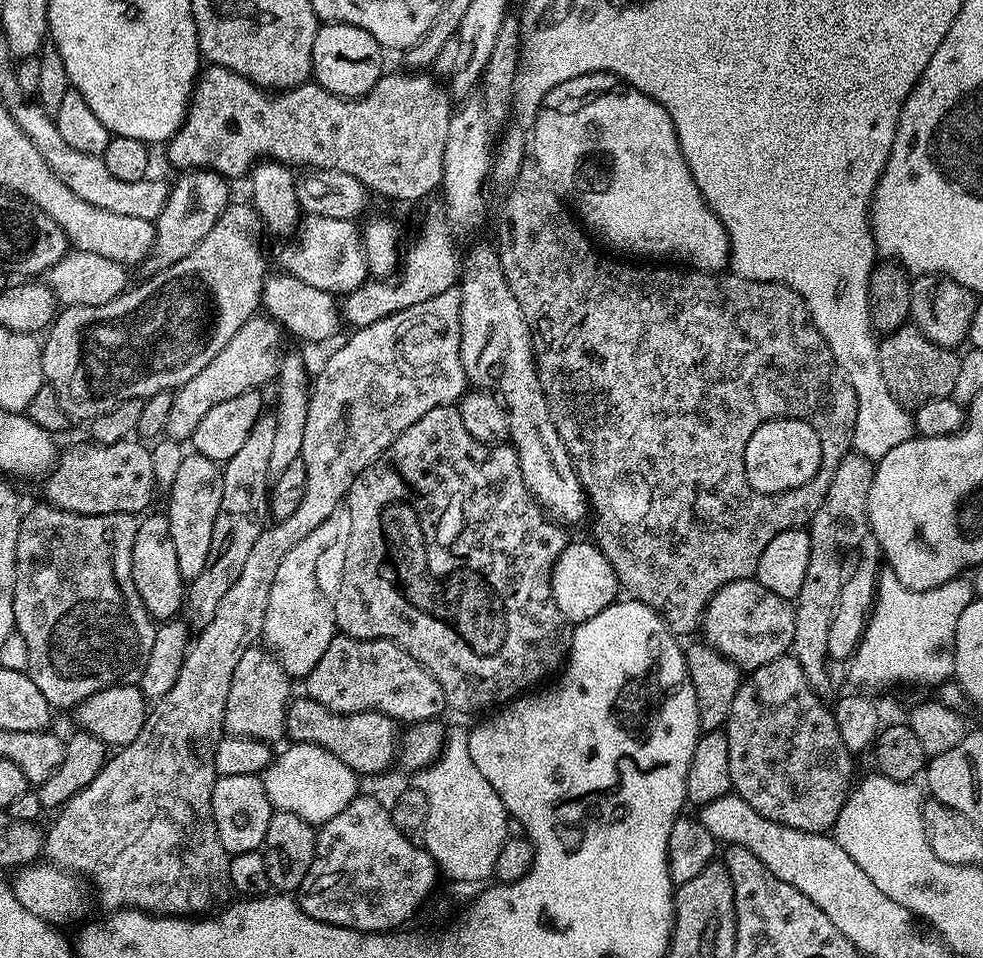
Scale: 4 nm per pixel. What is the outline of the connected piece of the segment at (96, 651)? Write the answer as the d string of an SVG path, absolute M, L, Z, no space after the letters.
M40 502L37 508L25 511L20 517L18 542L16 543L16 581L14 582L14 622L15 631L26 638L26 651L30 654L27 674L42 690L42 694L52 705L53 709L75 709L90 694L98 694L98 690L106 690L110 686L119 684L136 684L142 678L142 670L146 670L146 661L150 659L150 650L154 647L154 634L158 627L157 621L152 619L146 610L142 598L138 598L138 590L134 586L132 577L132 551L134 550L134 534L138 523L136 516L130 514L74 514L53 504Z

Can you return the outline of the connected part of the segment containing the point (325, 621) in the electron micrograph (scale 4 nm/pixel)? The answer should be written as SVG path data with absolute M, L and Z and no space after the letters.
M341 506L337 512L330 514L322 526L318 526L302 538L282 558L278 574L274 574L274 586L270 586L270 602L266 602L266 618L262 622L262 644L275 656L278 663L292 678L303 678L318 666L318 658L326 654L326 646L338 634L336 626L336 609L330 596L320 589L316 581L316 571L320 568L320 559L327 548L339 545L348 531L348 510Z

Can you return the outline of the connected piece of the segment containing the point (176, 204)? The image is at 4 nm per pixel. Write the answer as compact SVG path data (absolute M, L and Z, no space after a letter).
M207 168L184 170L168 189L168 200L156 215L156 241L148 257L142 262L145 273L161 272L174 262L182 262L210 230L214 230L214 222L218 222L220 215L226 211L230 203L228 197L229 181L216 172L209 172Z

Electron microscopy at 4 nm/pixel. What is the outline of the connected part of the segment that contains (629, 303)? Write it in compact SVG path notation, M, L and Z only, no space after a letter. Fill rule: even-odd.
M531 158L525 159L520 165L518 178L514 178L507 192L508 197L500 208L498 251L502 274L506 274L510 294L514 294L514 298L518 298L518 306L522 306L522 314L532 335L536 373L544 388L550 418L558 430L558 438L562 438L570 454L594 516L596 512L596 521L592 524L592 532L596 535L594 543L610 562L621 589L631 599L658 612L677 637L685 638L695 628L697 631L701 627L706 606L719 588L735 580L751 580L755 577L758 558L762 558L762 550L766 550L767 544L775 536L791 528L811 525L814 514L818 514L822 502L826 502L826 494L830 490L830 482L834 482L834 470L838 470L838 462L842 462L842 458L853 451L852 439L858 422L858 398L850 382L836 365L834 354L830 354L826 338L822 338L822 334L814 326L806 302L790 286L742 278L728 270L698 272L684 266L651 268L648 265L651 263L648 262L611 260L610 257L596 252L589 233L577 223L573 213L552 189L550 182L546 182L542 170L538 170L536 161ZM781 418L805 420L816 431L822 446L822 460L810 482L794 490L766 494L754 490L754 486L750 486L746 478L746 442L750 442L750 434L754 434L758 426Z

